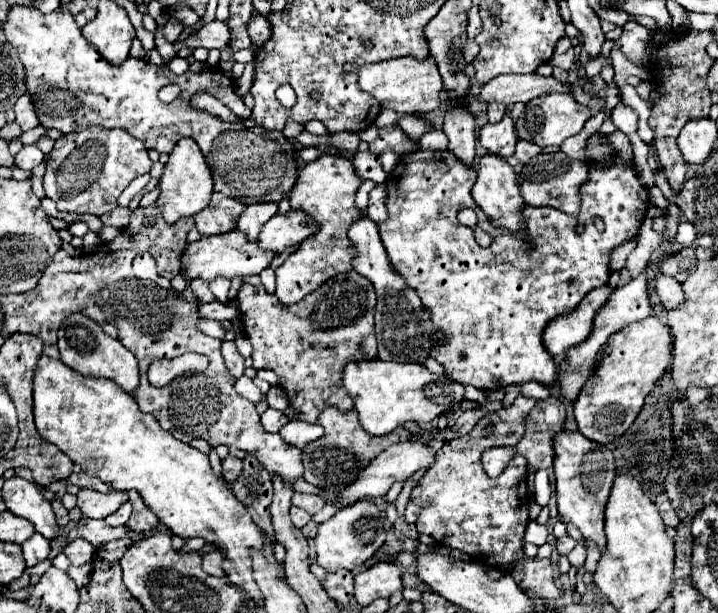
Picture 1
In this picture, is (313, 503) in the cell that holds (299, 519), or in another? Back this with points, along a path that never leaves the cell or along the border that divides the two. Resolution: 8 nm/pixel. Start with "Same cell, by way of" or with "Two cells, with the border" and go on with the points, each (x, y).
Two cells, with the border (293, 506), (300, 507), (300, 509), (304, 509), (304, 511), (307, 511), (308, 513), (310, 513), (310, 515), (313, 515)

